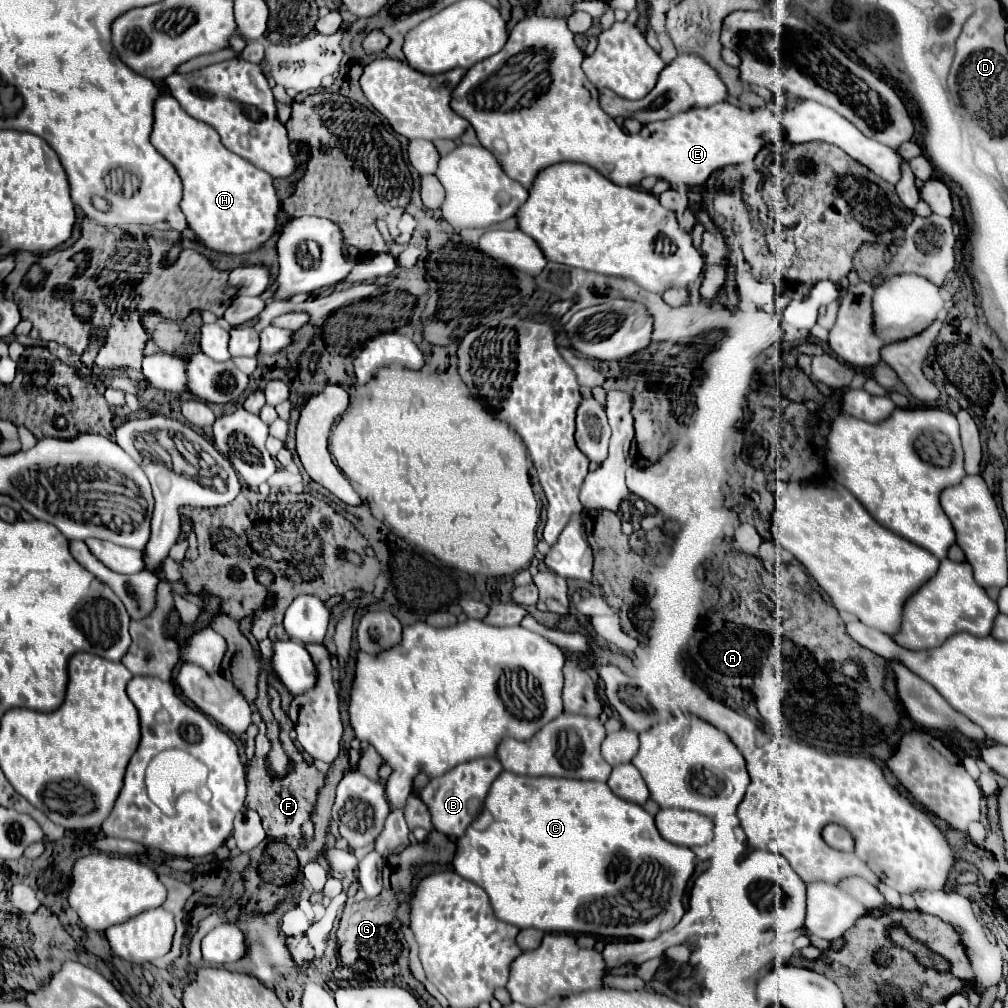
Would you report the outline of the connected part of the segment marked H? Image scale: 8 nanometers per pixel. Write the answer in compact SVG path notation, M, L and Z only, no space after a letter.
M172 95L156 97L150 143L156 147L156 151L162 157L166 157L172 163L172 167L180 175L180 179L182 179L182 203L180 203L182 213L186 215L188 227L194 229L194 233L206 247L220 251L220 253L230 253L230 255L250 253L250 251L256 251L264 241L268 241L274 235L276 213L280 209L280 203L278 203L278 197L276 197L276 191L272 185L272 177L268 173L264 173L262 169L254 167L252 163L248 163L244 157L228 151L222 145L220 135L210 125L184 113L180 103Z

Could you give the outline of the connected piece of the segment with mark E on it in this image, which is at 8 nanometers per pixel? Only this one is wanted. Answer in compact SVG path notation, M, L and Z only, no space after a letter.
M534 14L519 21L502 51L476 63L452 91L450 107L474 127L480 145L492 151L504 173L524 187L530 187L540 169L562 161L590 165L598 169L600 175L604 175L608 181L622 187L636 187L648 175L668 181L674 189L698 187L714 171L728 165L752 161L764 145L782 141L784 129L778 127L776 114L782 114L792 105L792 101L798 99L790 95L788 105L780 109L781 113L768 111L768 105L756 109L740 109L724 101L714 107L684 111L661 123L644 125L638 135L628 135L616 125L612 117L600 111L598 89L586 79L580 67L582 59L584 55L576 47L574 33L568 29L566 19L548 19Z

